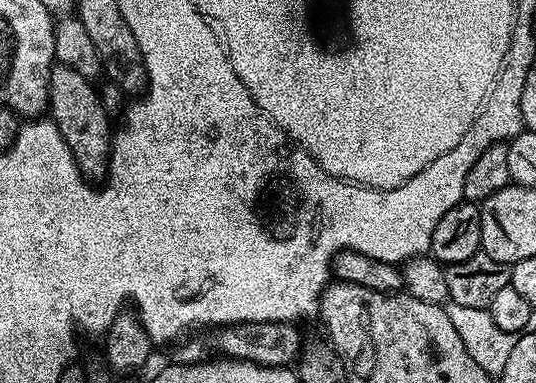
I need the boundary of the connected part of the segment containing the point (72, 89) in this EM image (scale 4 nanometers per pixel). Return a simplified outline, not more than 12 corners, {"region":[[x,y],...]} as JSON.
{"region":[[54,64],[48,116],[82,174],[108,174],[112,130],[92,80]]}

